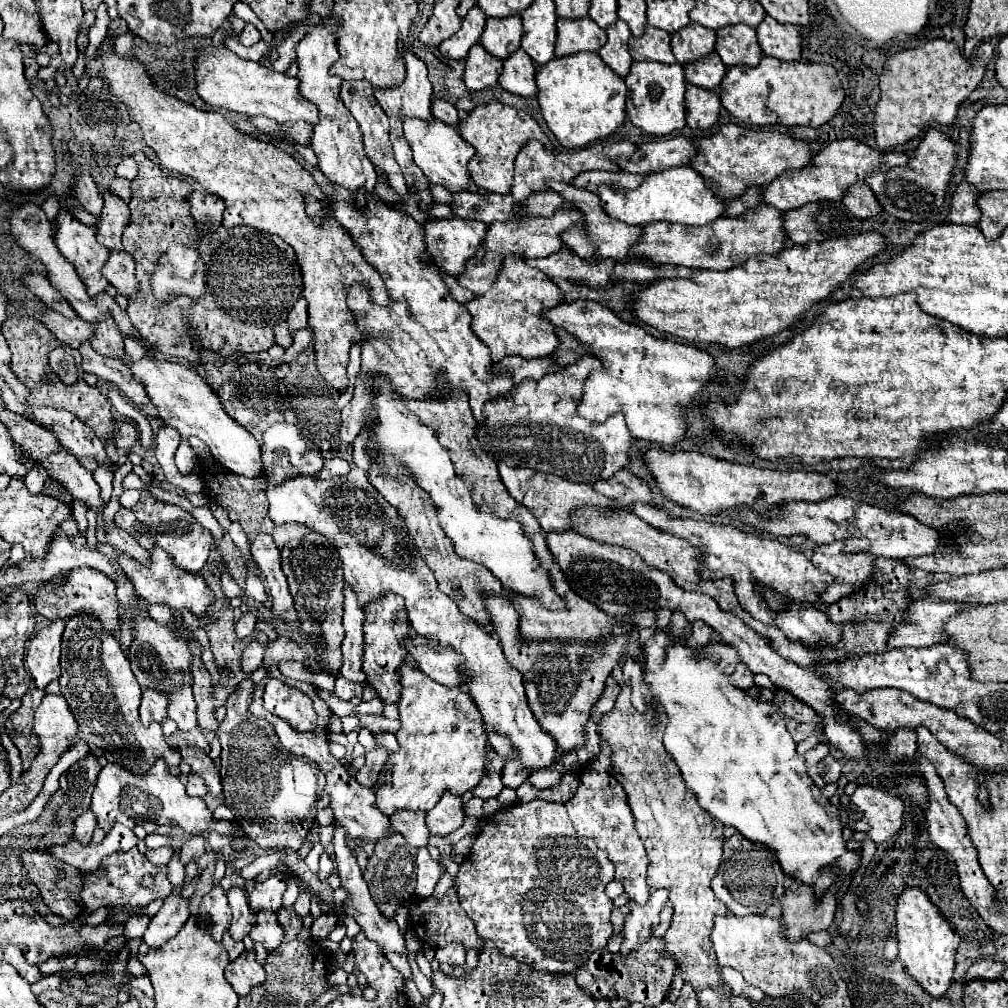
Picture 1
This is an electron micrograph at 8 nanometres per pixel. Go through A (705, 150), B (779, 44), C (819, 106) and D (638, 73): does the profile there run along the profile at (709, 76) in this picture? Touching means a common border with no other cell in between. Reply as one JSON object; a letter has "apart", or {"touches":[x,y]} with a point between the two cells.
{"A":"apart","B":"apart","C":{"touches":[722,78]},"D":{"touches":[684,74]}}

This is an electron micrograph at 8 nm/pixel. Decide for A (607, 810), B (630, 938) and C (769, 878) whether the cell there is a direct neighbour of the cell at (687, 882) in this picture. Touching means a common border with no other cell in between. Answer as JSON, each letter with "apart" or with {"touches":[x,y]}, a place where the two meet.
{"A":{"touches":[630,809]},"B":{"touches":[663,887]},"C":{"touches":[715,875]}}

